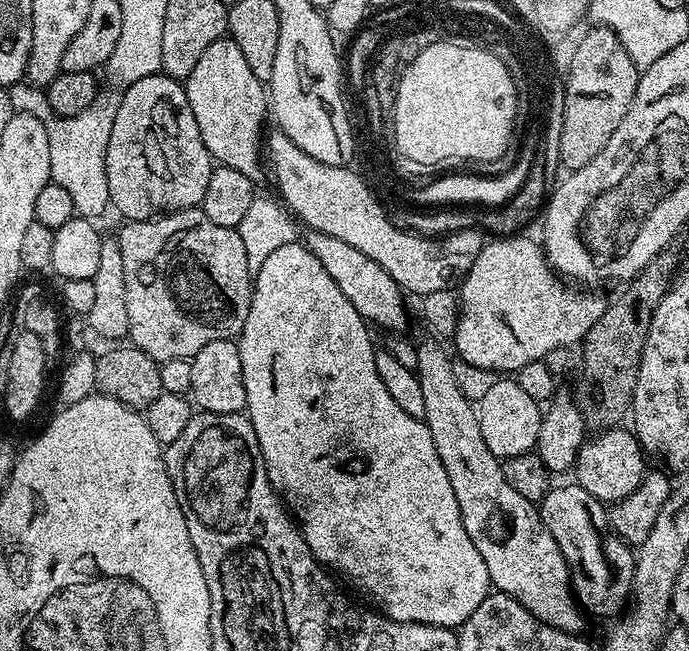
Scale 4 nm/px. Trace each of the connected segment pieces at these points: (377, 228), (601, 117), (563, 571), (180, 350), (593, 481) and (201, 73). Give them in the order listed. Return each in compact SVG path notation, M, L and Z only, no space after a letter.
M279 130L267 133L266 168L276 179L279 197L301 225L309 224L307 227L313 232L325 232L342 242L350 242L354 250L362 250L366 258L374 258L400 289L408 294L413 292L416 298L452 288L463 280L486 243L485 233L474 228L428 236L399 228L376 201L377 193L367 189L359 171L348 166L326 166L318 158L310 158L306 150L298 150Z
M599 26L589 27L589 32L581 35L577 42L577 50L573 60L569 63L569 70L563 77L565 108L562 114L562 132L560 142L560 161L565 169L571 170L586 166L586 162L596 157L610 142L614 130L626 118L626 110L630 110L630 102L634 102L634 94L638 90L641 69L634 66L630 54L614 34L614 30Z
M436 338L419 341L416 344L418 366L415 374L418 386L422 386L422 399L426 401L423 421L430 430L430 438L434 438L434 450L438 450L438 458L442 458L442 466L446 466L446 478L450 478L450 487L454 489L454 498L458 498L458 510L462 514L462 526L466 526L466 534L470 534L470 542L482 554L482 562L486 562L486 570L492 579L492 588L505 592L514 598L534 618L546 622L563 632L583 633L585 613L582 611L573 591L572 575L568 572L566 558L562 558L562 550L558 550L558 542L546 530L540 521L540 513L533 501L522 498L510 482L506 482L504 466L499 456L490 454L490 446L486 446L480 429L480 417L473 401L468 399L462 387L461 377L456 377L452 369L453 357L443 348Z
M200 206L121 225L115 239L122 250L126 273L126 311L130 317L127 339L135 347L157 362L170 358L191 360L210 342L239 337L252 305L254 269L246 262L246 246L242 246L237 229L210 222Z
M617 426L597 433L596 438L591 437L585 441L576 455L575 481L603 504L613 504L629 496L640 485L646 471L644 451L636 440L635 433L623 428L625 427Z
M230 38L210 42L209 48L202 54L202 58L198 58L198 63L194 65L194 70L190 70L183 85L190 110L194 110L194 122L198 122L198 134L202 134L202 142L206 142L206 150L213 161L230 170L239 170L253 182L259 181L260 168L262 172L262 137L266 132L264 119L267 121L270 116L270 96L265 81L254 78L242 50L238 50Z

